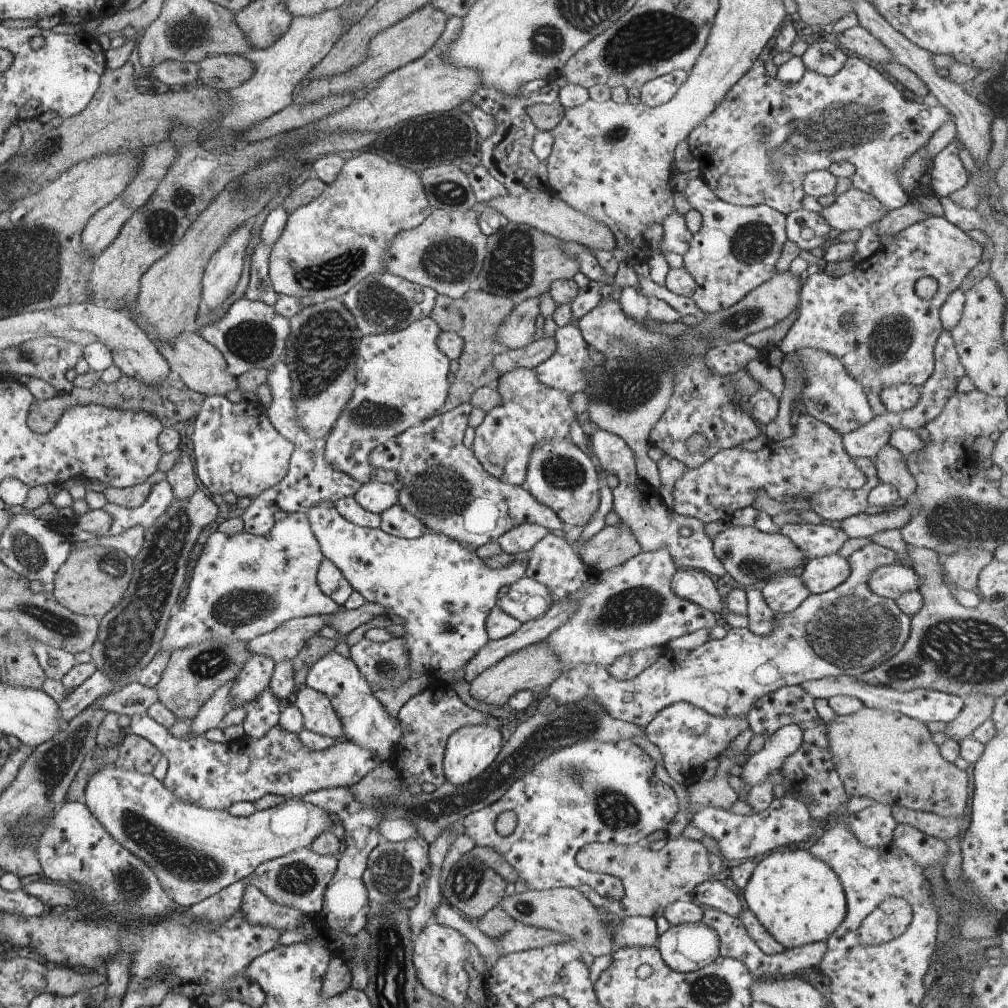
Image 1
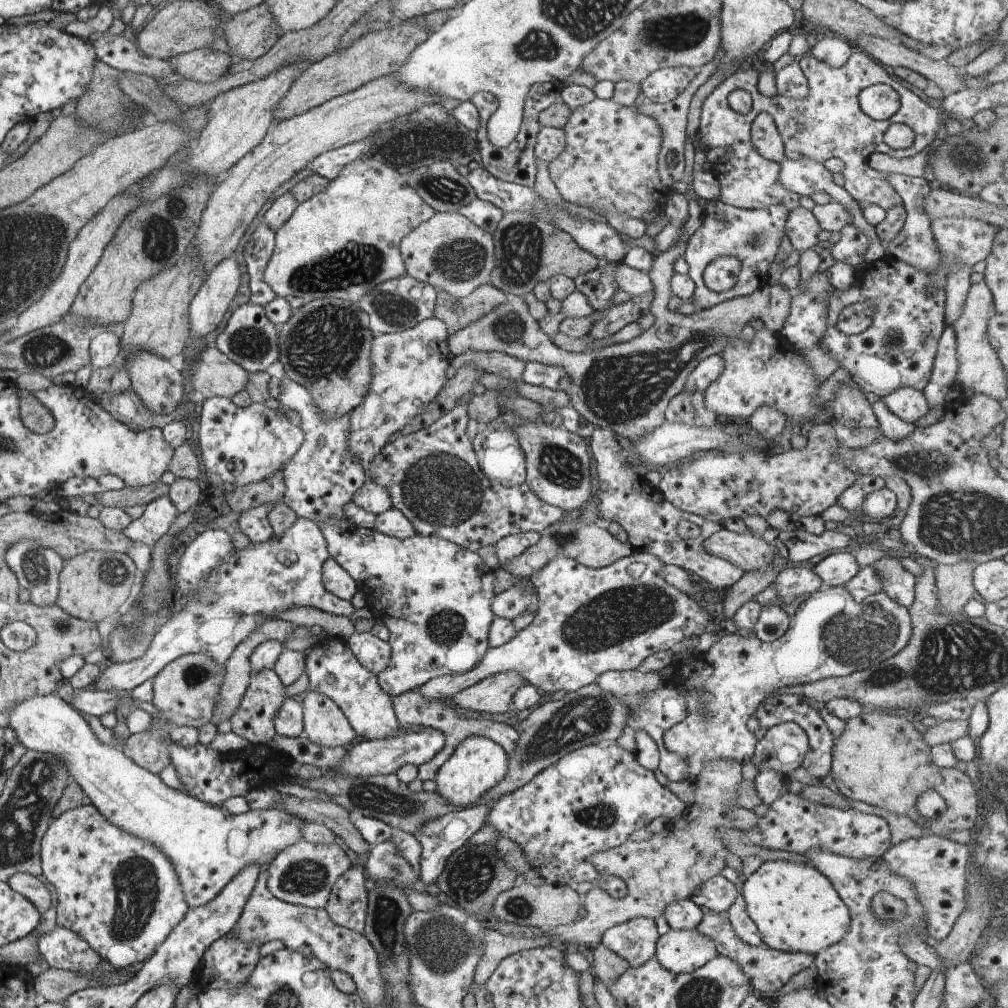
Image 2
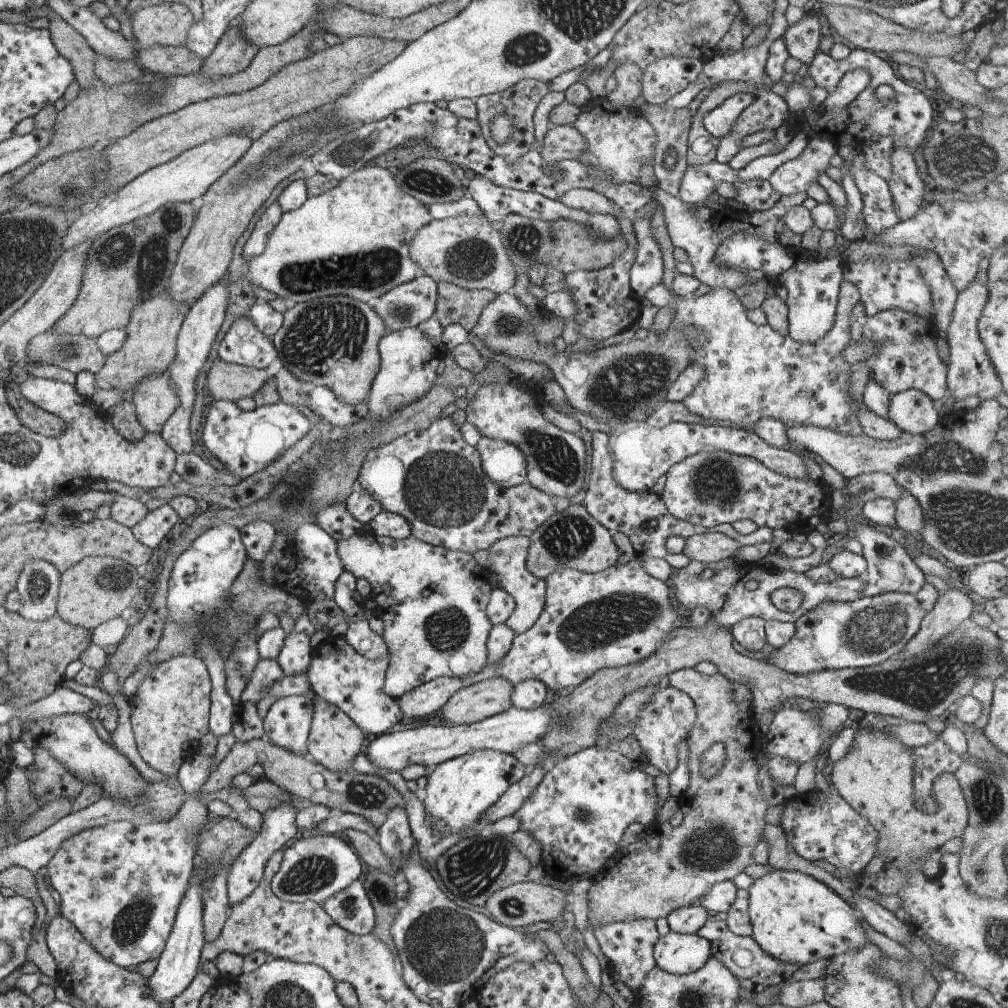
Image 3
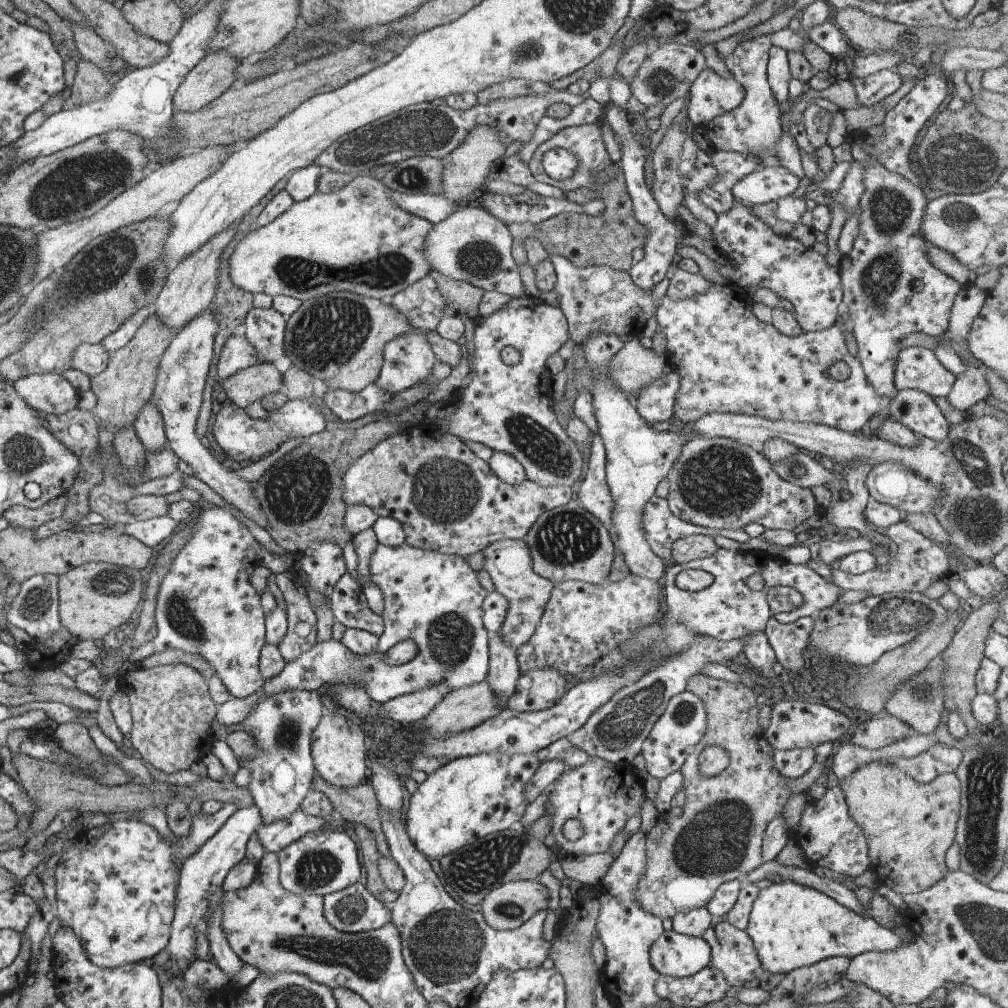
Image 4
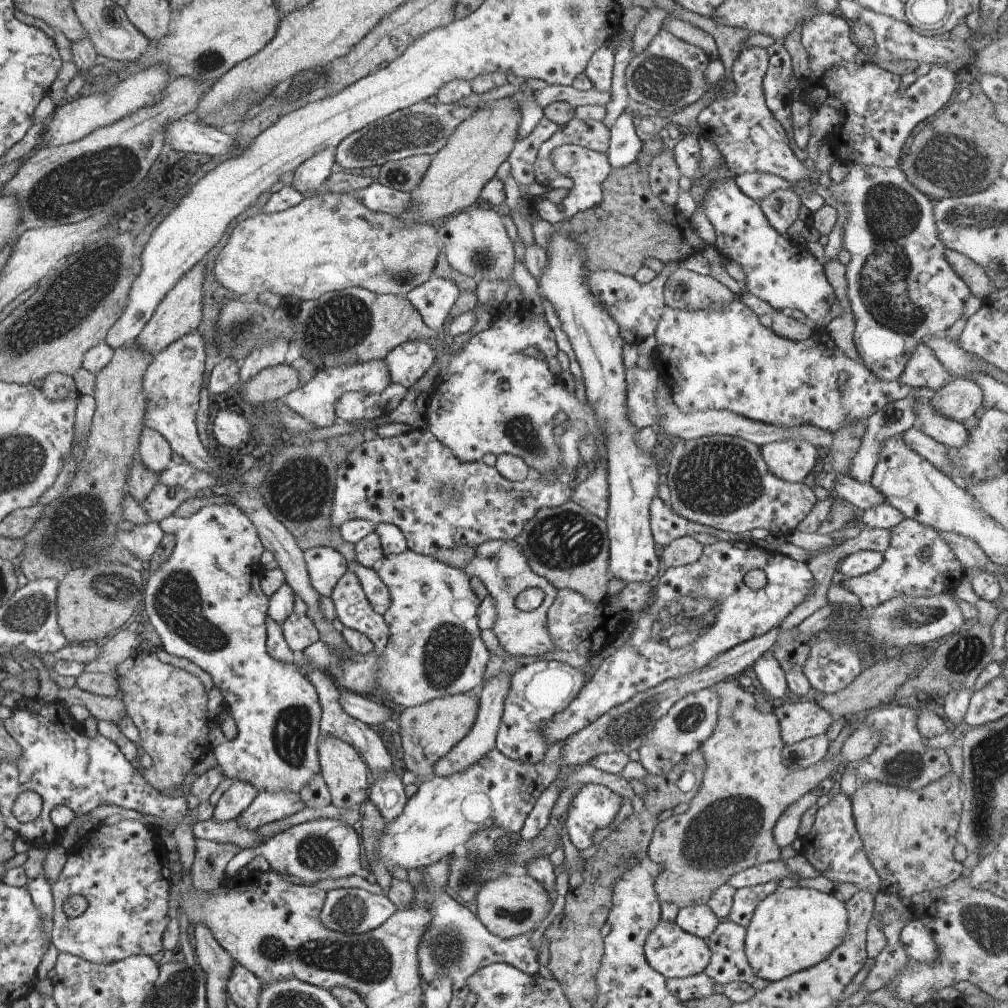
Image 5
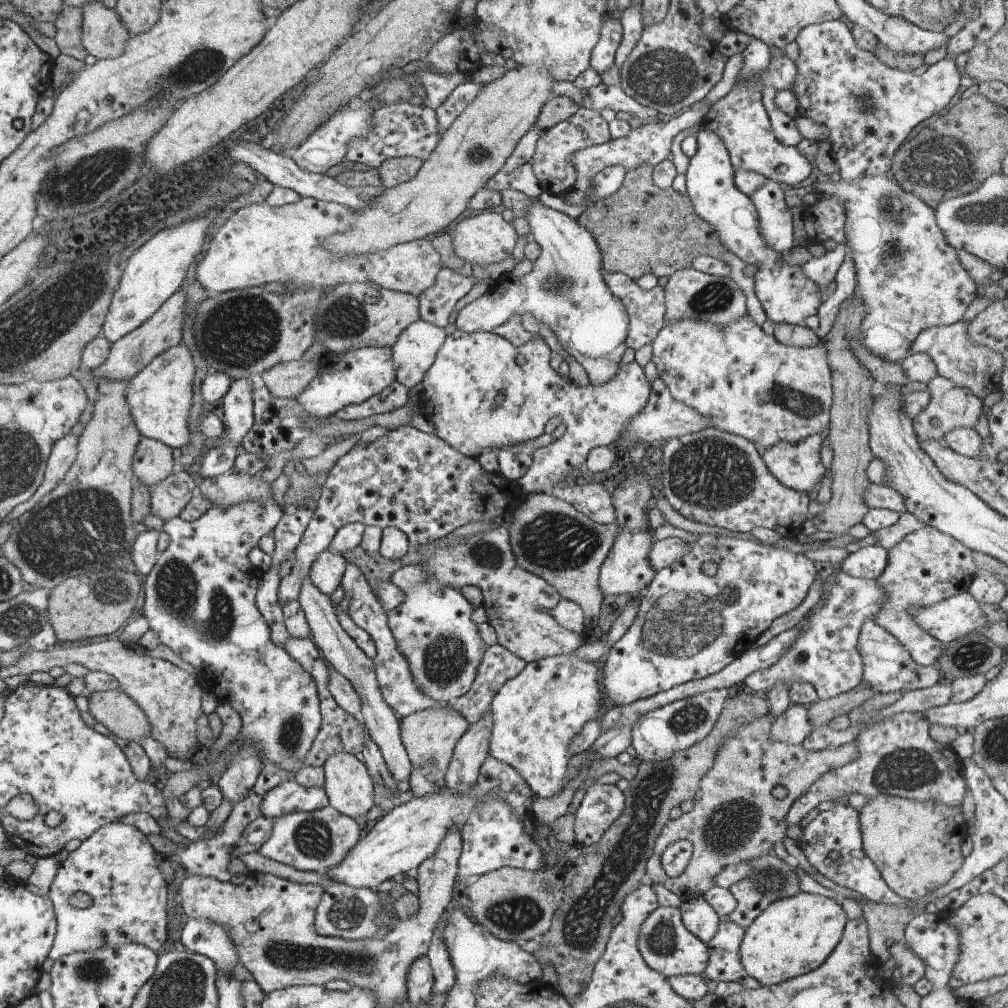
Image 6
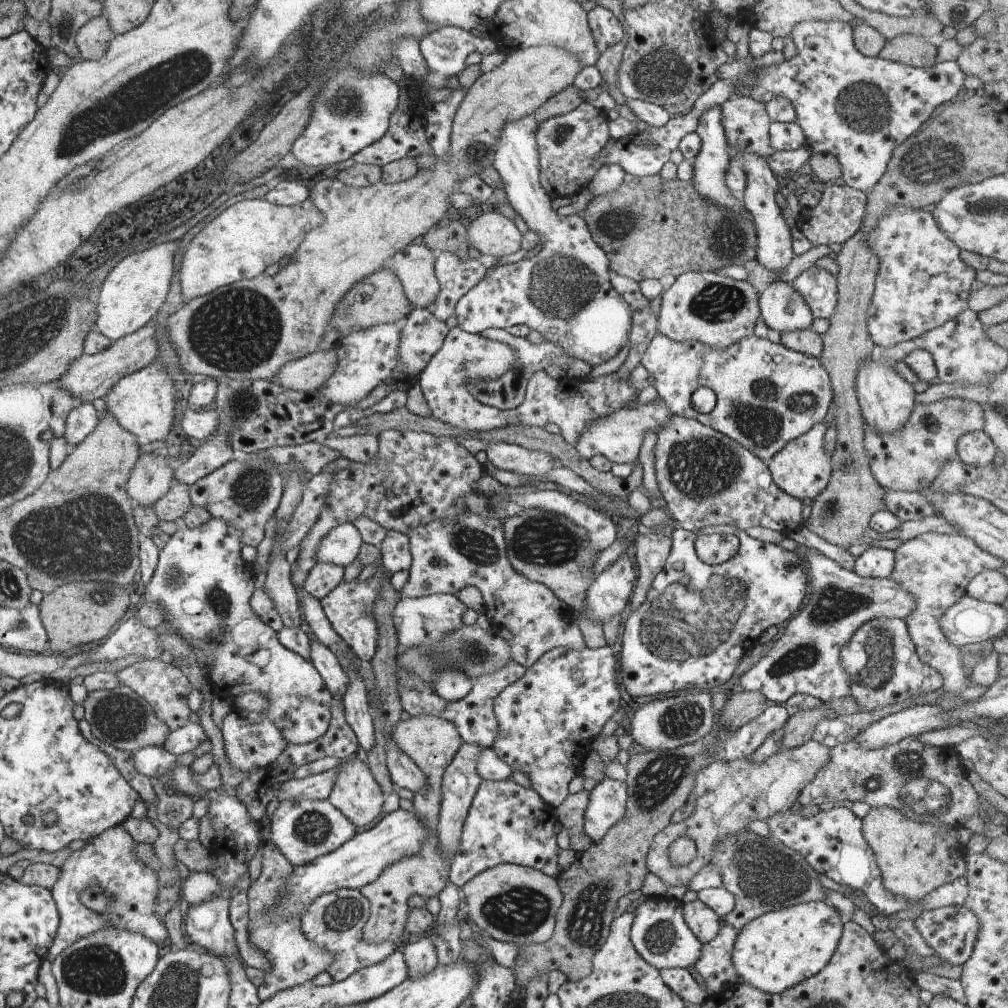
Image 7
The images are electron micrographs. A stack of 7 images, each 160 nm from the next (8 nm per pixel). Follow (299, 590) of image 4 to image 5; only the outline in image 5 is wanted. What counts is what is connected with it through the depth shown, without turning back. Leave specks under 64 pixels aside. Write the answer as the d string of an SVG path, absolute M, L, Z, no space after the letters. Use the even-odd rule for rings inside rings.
M296 596L292 613L281 625L286 643L293 653L304 651L319 640L319 633L314 622L308 618L308 606L302 598Z

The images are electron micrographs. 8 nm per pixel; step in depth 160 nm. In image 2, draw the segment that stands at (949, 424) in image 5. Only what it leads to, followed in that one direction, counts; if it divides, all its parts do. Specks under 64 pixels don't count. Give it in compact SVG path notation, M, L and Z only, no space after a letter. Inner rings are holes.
M912 387L892 391L882 400L890 412L909 423L914 423L918 418L924 417L930 409L923 391Z

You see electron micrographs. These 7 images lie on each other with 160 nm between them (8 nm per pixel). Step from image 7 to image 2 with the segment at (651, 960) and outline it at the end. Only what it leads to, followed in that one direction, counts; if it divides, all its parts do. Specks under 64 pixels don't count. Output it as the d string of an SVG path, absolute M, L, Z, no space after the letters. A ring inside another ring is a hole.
M671 929L659 937L655 957L673 974L692 973L717 956L714 942L697 929Z

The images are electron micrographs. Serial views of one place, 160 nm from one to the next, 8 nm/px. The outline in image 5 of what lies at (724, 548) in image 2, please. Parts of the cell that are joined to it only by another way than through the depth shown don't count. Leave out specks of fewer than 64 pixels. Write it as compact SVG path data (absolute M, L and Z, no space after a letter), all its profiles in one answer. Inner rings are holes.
M687 535L670 542L666 548L663 548L660 562L663 569L693 564L701 558L703 549L704 545Z

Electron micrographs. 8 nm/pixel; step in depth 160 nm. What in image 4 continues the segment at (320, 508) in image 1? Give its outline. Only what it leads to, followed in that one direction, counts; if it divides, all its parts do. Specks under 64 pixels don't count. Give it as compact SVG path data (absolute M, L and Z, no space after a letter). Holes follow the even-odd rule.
M404 542L400 546L390 547L378 544L378 548L372 554L370 560L371 578L380 586L384 594L384 610L381 618L384 620L384 632L379 637L376 652L370 656L361 656L352 653L341 642L331 639L327 642L317 642L308 652L300 654L296 660L288 662L281 674L278 674L252 696L248 698L230 698L220 706L216 722L229 729L237 728L242 720L248 716L252 708L260 702L260 698L280 694L284 690L310 690L323 691L330 684L354 684L358 688L364 688L368 698L372 698L378 704L386 703L394 698L402 697L418 690L423 690L431 685L447 685L451 691L466 686L483 682L489 672L489 639L486 628L482 622L482 606L488 592L480 586L477 572L470 568L470 564L464 557L440 552L426 552L420 548L412 548ZM412 640L416 642L418 650L410 662L402 665L390 666L384 662L386 652L400 642Z

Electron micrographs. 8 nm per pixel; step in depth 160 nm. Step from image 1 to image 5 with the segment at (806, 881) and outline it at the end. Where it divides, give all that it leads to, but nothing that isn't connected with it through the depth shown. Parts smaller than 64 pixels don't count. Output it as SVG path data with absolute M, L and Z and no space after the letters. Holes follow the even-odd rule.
M804 886L786 889L779 887L756 906L750 925L746 928L745 954L754 975L772 983L807 970L829 958L830 954L844 942L846 932L848 932L847 909L836 894L825 894ZM915 919L904 926L901 933L901 942L904 950L911 959L922 964L936 962L940 948L938 942L934 942L934 932L922 924L922 920Z

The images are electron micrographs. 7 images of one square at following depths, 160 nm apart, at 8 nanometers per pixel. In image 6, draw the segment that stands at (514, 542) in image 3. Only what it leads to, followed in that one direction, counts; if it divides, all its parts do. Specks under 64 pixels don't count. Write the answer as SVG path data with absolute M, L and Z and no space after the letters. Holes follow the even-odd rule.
M494 527L490 532L479 533L466 542L436 550L434 556L420 563L431 579L434 577L446 586L462 588L474 585L483 594L483 606L489 610L490 622L497 634L498 645L512 651L518 658L531 663L546 657L568 655L584 644L583 636L564 630L552 618L551 608L561 599L556 590L541 576L532 574L518 566L512 552L507 527Z

